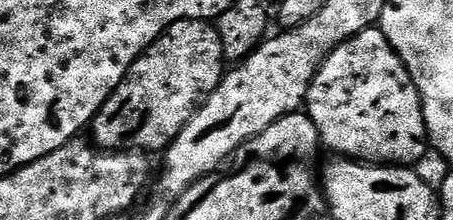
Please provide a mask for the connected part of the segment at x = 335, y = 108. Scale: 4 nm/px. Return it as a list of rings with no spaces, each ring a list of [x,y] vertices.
[[[363,30],[349,41],[342,42],[315,73],[307,93],[305,113],[311,117],[319,133],[320,143],[336,155],[367,164],[413,164],[421,160],[429,148],[423,101],[397,52],[382,30]]]

